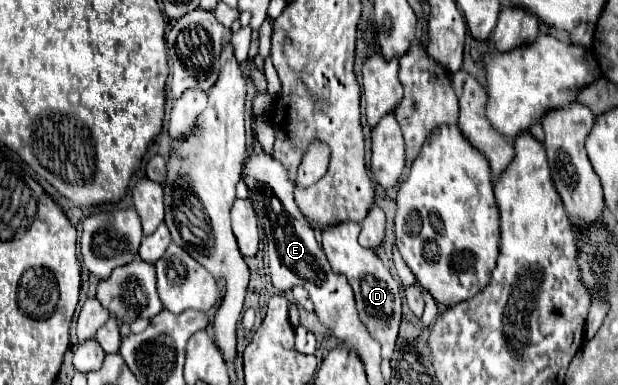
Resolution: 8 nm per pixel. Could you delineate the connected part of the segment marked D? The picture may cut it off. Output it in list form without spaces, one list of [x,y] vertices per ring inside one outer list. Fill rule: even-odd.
[[[343,222],[335,228],[329,228],[323,232],[323,250],[327,254],[327,260],[333,268],[333,272],[343,274],[347,282],[351,284],[357,300],[357,312],[363,324],[367,326],[373,340],[381,344],[381,356],[385,360],[391,360],[391,352],[395,352],[395,342],[399,336],[401,326],[401,294],[399,284],[387,270],[387,266],[381,262],[375,250],[363,248],[359,244],[359,232],[361,226],[357,222]]]

